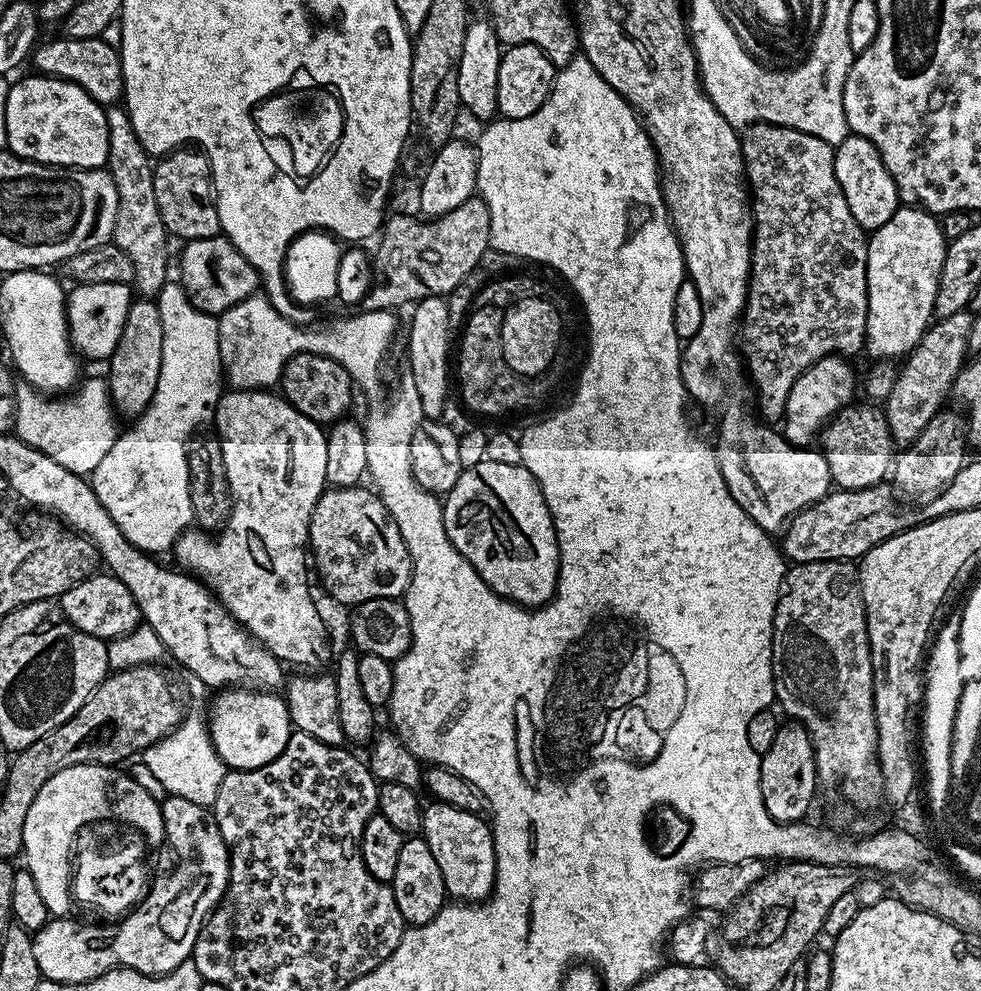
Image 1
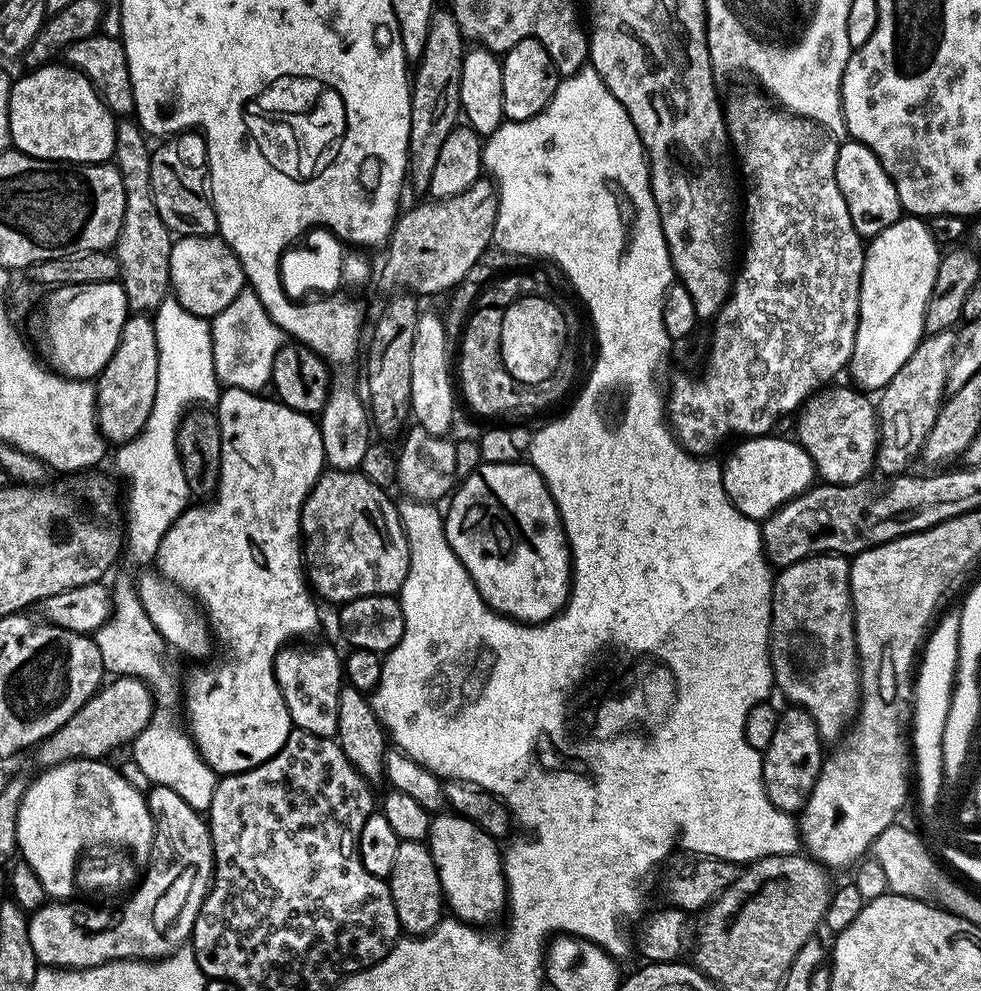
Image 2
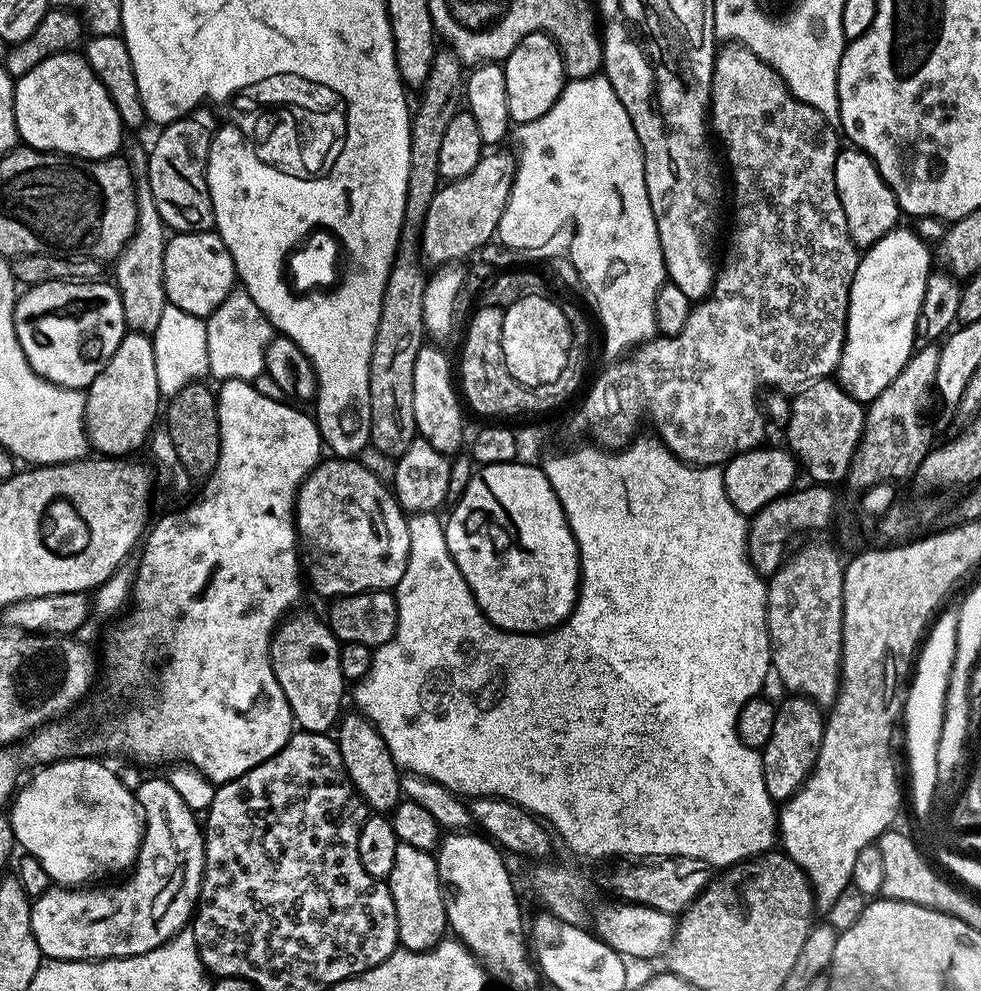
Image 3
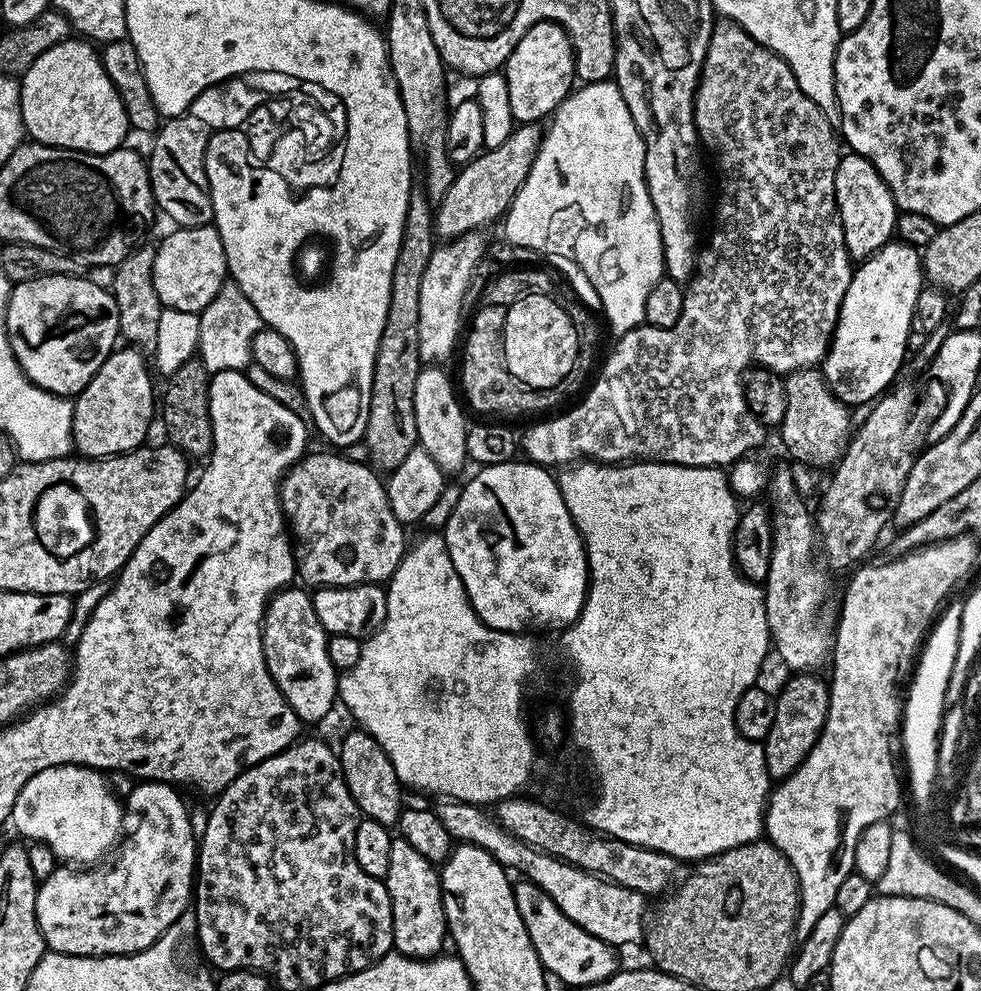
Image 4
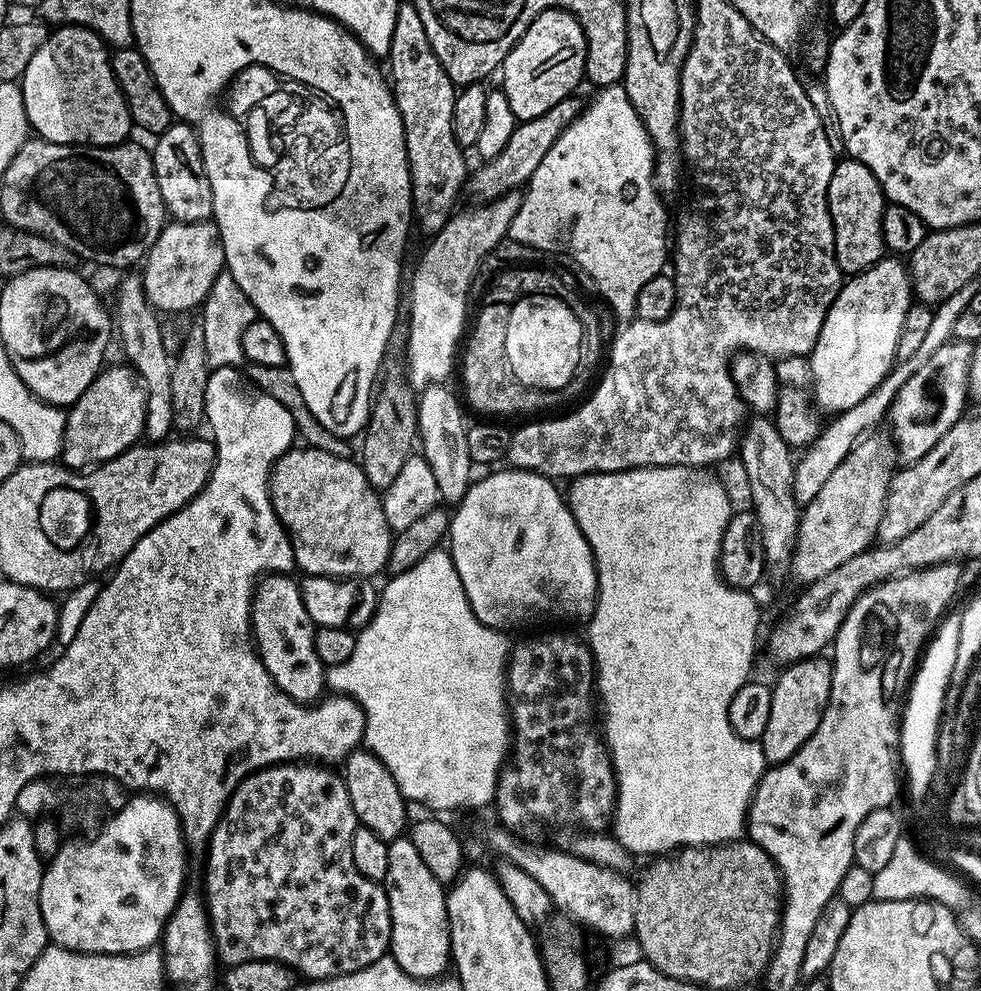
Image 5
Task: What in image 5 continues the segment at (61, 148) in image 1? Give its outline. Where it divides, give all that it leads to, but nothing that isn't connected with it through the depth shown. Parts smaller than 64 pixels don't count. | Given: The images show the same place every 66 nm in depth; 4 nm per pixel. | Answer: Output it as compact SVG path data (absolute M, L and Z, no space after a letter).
M66 24L49 31L48 40L38 46L38 54L30 58L20 84L24 96L28 127L39 139L55 144L82 144L85 146L111 146L123 144L129 139L128 131L134 125L128 113L128 103L114 78L109 45L97 32Z

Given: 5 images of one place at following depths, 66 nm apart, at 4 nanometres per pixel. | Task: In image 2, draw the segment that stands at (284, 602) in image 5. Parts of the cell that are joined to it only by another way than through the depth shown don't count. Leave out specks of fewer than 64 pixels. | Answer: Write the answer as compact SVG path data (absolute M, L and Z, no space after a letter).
M285 646L281 648L280 653L276 655L276 659L274 661L274 667L276 669L276 684L280 687L280 693L282 694L282 698L286 702L286 710L290 714L290 718L292 719L293 725L299 731L309 732L310 734L314 734L315 736L326 736L329 738L335 737L336 731L338 730L338 698L340 697L340 690L342 685L345 683L346 677L344 674L344 670L342 667L342 656L341 653L336 653L332 648L292 648L296 646Z

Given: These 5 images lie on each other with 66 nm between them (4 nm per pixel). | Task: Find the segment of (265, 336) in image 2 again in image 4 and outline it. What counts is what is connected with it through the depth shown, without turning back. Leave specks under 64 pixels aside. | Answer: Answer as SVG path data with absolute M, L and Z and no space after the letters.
M226 282L222 290L206 306L200 317L200 346L198 358L204 364L204 369L210 374L222 370L234 370L235 372L247 369L252 364L252 343L254 334L262 326L258 310L254 310L254 302L242 294L242 290L236 284Z

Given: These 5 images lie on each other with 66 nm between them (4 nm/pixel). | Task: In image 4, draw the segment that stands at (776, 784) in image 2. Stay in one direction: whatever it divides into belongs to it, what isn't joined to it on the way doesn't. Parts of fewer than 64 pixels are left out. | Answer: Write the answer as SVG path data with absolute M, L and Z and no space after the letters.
M796 674L784 684L784 689L776 696L776 713L774 726L770 726L770 734L762 741L764 745L764 765L769 777L779 782L808 757L810 750L818 742L820 732L828 717L829 685L819 680L816 674Z

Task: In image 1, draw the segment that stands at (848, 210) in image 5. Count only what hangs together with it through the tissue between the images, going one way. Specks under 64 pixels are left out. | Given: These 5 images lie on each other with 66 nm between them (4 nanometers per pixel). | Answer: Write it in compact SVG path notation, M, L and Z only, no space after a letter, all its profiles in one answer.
M850 134L835 145L834 151L834 174L846 198L846 206L850 206L850 214L854 214L854 222L858 222L858 226L868 234L886 226L896 209L901 207L902 201L896 192L894 178L890 178L878 150L866 138Z

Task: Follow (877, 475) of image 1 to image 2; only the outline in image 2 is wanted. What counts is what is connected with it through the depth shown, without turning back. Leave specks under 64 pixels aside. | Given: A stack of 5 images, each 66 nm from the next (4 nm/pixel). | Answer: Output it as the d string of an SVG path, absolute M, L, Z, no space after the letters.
M847 387L836 388L821 400L809 399L795 417L795 439L806 450L806 454L810 454L816 475L825 484L867 481L868 471L873 471L876 463L876 447L880 445L877 405L873 401L871 404L863 391Z

